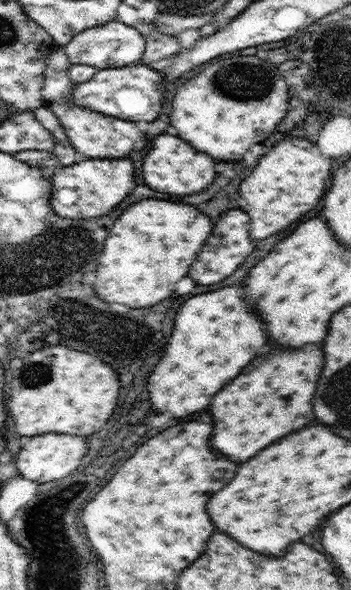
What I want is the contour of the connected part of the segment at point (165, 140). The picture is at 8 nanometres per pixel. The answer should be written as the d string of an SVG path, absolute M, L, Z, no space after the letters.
M161 134L155 138L151 152L143 164L143 176L147 186L157 192L167 194L197 194L205 190L215 180L215 160L203 152L195 152L185 140L169 134Z

